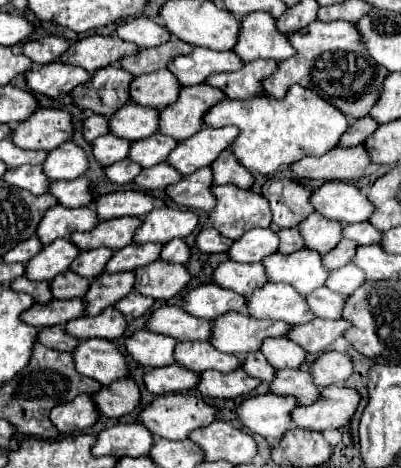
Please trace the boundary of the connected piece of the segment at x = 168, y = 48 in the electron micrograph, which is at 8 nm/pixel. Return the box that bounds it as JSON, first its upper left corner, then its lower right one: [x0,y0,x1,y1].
[120,38,192,76]

